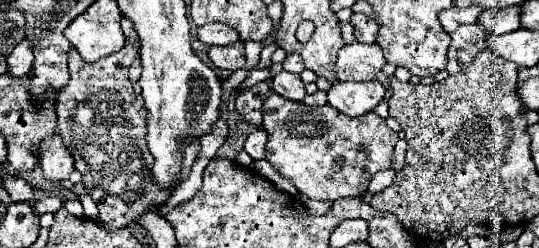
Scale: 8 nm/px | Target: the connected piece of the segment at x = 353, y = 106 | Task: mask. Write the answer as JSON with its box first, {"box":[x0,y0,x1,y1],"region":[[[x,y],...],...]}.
{"box":[328,81,384,117],"region":[[[364,81],[364,83],[336,83],[328,91],[328,105],[340,109],[350,117],[360,117],[370,113],[384,99],[384,85],[380,81]]]}

